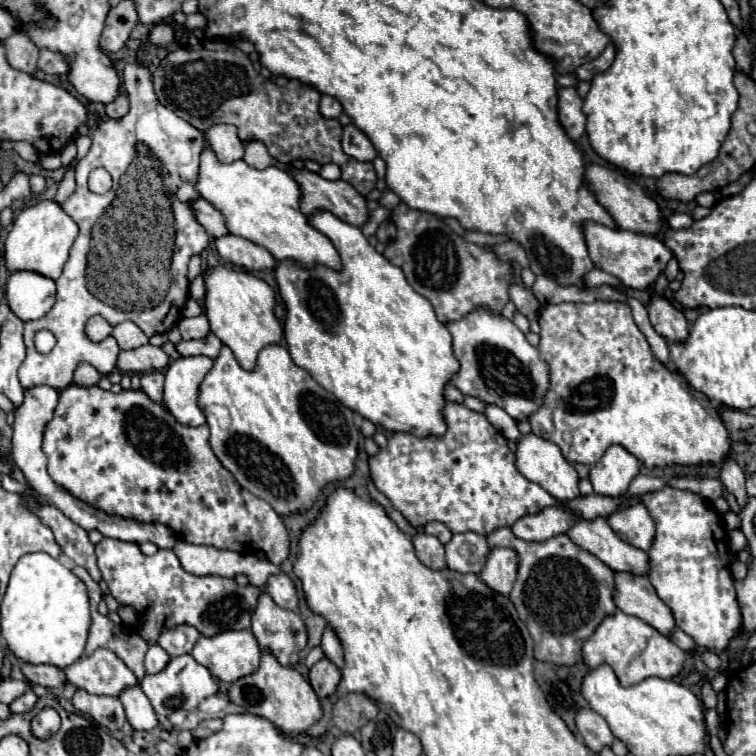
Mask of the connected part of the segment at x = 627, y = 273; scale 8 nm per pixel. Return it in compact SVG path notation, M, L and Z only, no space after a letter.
M582 222L582 232L594 266L616 276L628 288L638 290L648 288L652 282L656 282L658 274L664 272L666 262L672 258L670 248L664 246L664 242L660 242L658 238L648 234L638 234L622 228L608 228L598 222Z

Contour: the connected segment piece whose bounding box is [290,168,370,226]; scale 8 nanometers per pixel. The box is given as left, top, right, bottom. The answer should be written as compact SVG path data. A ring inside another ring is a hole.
M294 168L290 176L300 186L300 212L304 216L310 216L316 210L330 210L340 220L354 226L362 226L368 220L370 210L366 208L364 196L358 194L348 182L330 182L320 174L308 172L306 168Z

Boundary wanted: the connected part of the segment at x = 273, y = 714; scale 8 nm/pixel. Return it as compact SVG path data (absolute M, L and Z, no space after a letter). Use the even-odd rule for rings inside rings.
M262 650L260 666L256 672L242 676L230 684L228 698L230 702L242 706L246 712L270 720L272 724L276 724L280 730L288 734L304 732L314 722L318 722L318 718L322 718L322 704L314 694L310 682L298 670L290 666L282 666L270 650Z

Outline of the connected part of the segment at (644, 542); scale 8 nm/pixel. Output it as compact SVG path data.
M642 502L624 504L616 512L608 514L606 522L620 540L640 550L650 548L650 538L654 538L654 522L650 522L650 514L646 514L646 506L642 506Z

